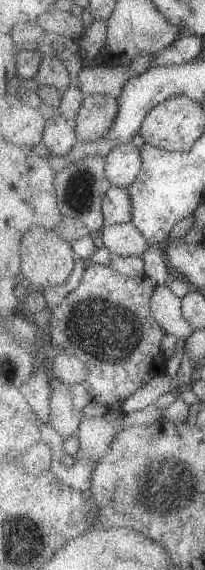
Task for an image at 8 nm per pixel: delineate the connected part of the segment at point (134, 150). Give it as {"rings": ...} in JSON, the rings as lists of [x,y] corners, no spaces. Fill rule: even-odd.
{"rings":[[[132,142],[114,146],[108,152],[106,158],[105,176],[111,180],[112,185],[121,186],[121,188],[130,187],[137,180],[137,176],[141,174],[144,167],[144,156],[141,147],[134,146]]]}

